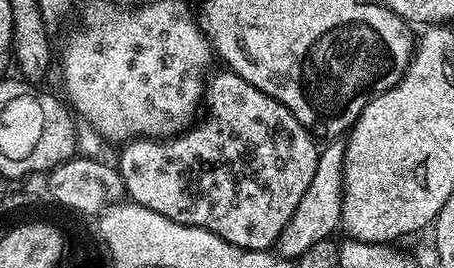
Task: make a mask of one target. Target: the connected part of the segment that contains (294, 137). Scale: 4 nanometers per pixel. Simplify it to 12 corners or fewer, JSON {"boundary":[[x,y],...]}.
{"boundary":[[226,68],[199,126],[127,141],[129,201],[268,250],[320,146]]}

